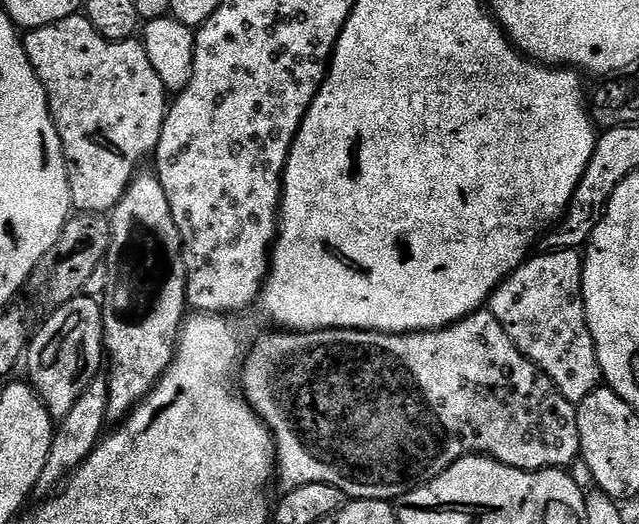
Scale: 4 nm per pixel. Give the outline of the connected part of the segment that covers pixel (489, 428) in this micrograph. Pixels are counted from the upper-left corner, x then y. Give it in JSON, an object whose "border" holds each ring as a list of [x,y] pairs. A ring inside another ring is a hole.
{"border":[[[476,311],[464,317],[456,325],[446,325],[444,329],[437,329],[434,333],[378,333],[377,331],[365,331],[364,329],[316,329],[314,333],[300,333],[298,331],[275,331],[279,333],[267,333],[255,346],[250,346],[249,352],[241,362],[241,393],[247,398],[247,404],[254,409],[255,414],[267,424],[267,429],[271,433],[271,438],[275,441],[275,459],[277,462],[277,481],[283,484],[284,490],[296,489],[305,483],[329,483],[329,487],[337,487],[348,499],[381,499],[382,501],[394,502],[400,497],[404,497],[409,491],[417,487],[427,485],[437,475],[441,475],[450,465],[457,463],[463,457],[472,455],[486,455],[492,457],[494,461],[505,463],[514,469],[520,469],[526,473],[532,473],[538,469],[567,469],[574,466],[579,457],[579,432],[577,431],[577,415],[579,414],[576,402],[565,399],[557,386],[534,365],[526,355],[505,335],[505,327],[497,323],[497,319],[489,311]]]}

